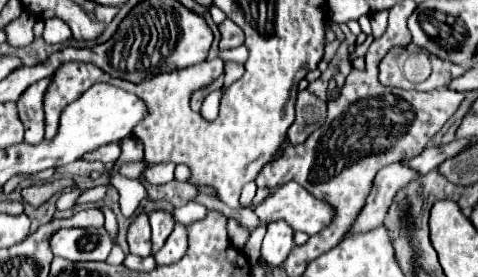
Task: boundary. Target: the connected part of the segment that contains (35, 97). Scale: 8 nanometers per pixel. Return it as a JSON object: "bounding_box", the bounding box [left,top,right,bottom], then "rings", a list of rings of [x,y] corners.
{"bounding_box":[16,75,54,145],"rings":[[[54,75],[44,77],[36,83],[32,83],[16,101],[18,117],[24,125],[24,141],[30,145],[36,145],[44,139],[44,95],[50,89]]]}

